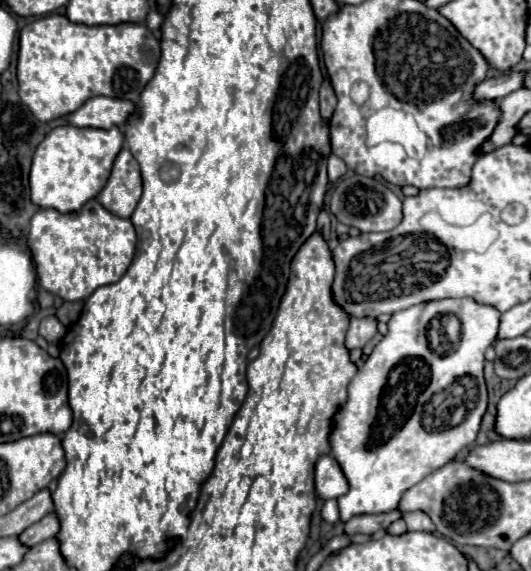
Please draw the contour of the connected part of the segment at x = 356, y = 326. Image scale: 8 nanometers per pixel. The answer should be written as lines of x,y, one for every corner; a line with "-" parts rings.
364,317
364,319
350,319
348,331
346,331
346,339
344,345
348,351
352,349
362,349
376,333
376,319
372,317

